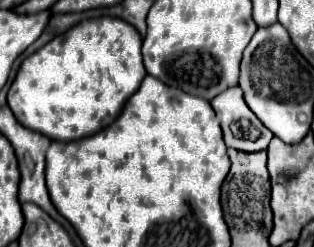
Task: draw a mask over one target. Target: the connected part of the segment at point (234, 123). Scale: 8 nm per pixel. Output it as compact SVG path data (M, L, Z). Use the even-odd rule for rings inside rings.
M240 86L224 90L210 104L220 118L228 148L242 152L258 152L268 148L274 134L246 106Z

